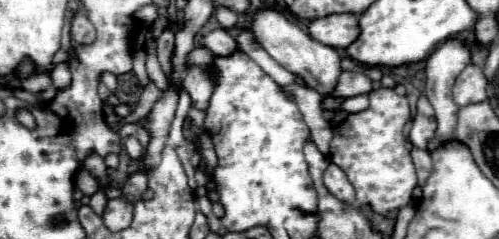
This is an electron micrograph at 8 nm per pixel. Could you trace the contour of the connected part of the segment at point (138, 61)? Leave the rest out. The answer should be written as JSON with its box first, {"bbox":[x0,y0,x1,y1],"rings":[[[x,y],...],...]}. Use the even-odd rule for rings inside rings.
{"bbox":[133,50,150,87],"rings":[[[143,50],[133,51],[133,72],[143,87],[148,85],[150,81],[146,72],[146,54]]]}

